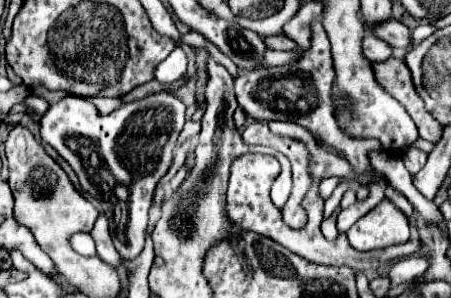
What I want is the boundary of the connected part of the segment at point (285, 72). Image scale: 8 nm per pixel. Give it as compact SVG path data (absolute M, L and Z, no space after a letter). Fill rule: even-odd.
M313 21L311 25L311 47L297 49L297 59L281 65L281 67L257 67L245 75L235 79L235 97L241 109L253 117L255 121L291 121L305 127L313 137L319 139L321 145L335 149L343 155L357 171L365 173L369 165L369 149L382 149L377 139L351 139L343 135L337 127L333 103L331 103L331 87L335 81L329 39L321 25L321 21Z

